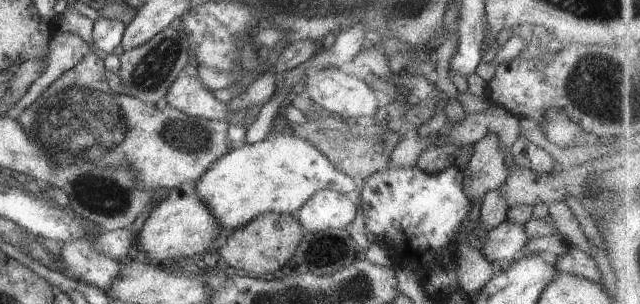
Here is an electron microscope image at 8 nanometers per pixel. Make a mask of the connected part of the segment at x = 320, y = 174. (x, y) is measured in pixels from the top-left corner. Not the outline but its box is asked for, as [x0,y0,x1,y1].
[195,113,360,254]

